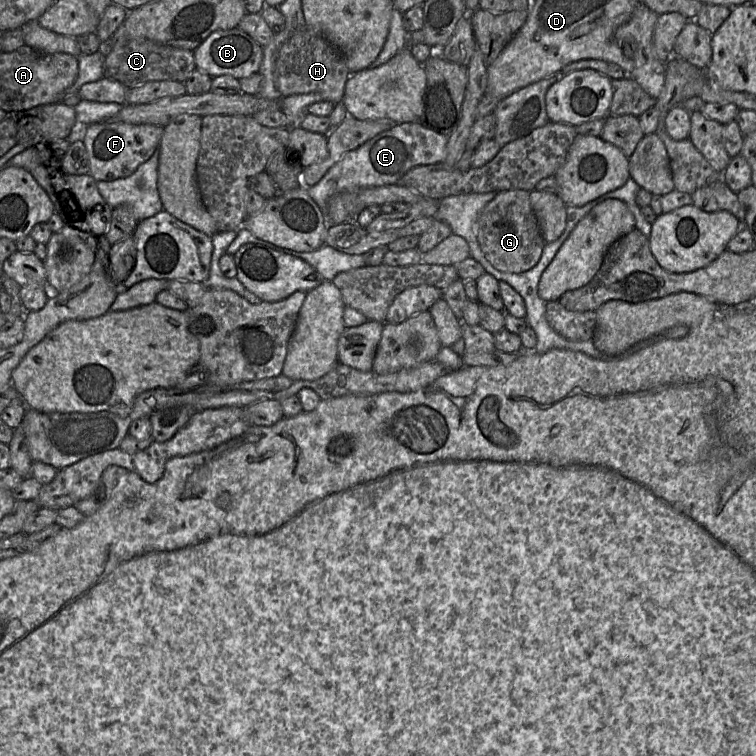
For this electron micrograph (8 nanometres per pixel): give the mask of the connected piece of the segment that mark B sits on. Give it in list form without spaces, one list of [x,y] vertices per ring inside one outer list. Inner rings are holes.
[[[239,27],[216,30],[194,49],[194,59],[196,67],[211,76],[228,74],[241,79],[259,72],[263,47]]]

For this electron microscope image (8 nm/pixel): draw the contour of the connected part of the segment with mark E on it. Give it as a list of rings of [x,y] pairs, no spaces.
[[[418,121],[397,123],[345,153],[318,183],[307,187],[307,192],[326,217],[328,201],[335,194],[400,183],[404,174],[413,167],[444,162],[447,143],[447,135],[430,130]]]

